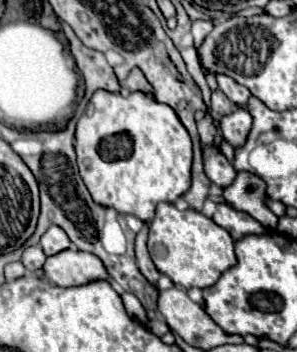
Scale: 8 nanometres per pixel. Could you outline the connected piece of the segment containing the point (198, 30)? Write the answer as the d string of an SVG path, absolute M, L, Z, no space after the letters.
M196 20L192 23L191 31L194 38L194 46L196 49L202 44L205 36L214 27L212 21Z

